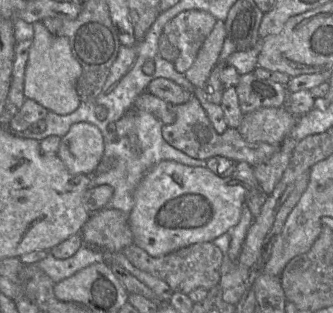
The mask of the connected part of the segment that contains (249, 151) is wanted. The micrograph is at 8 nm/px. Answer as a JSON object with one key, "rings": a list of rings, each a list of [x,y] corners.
{"rings":[[[194,95],[183,104],[172,105],[172,110],[175,114],[175,121],[172,124],[163,125],[162,136],[171,146],[192,158],[206,161],[211,157],[221,156],[236,162],[246,162],[254,167],[268,160],[279,150],[279,146],[248,142],[234,128],[228,127],[222,134],[217,133]]]}

